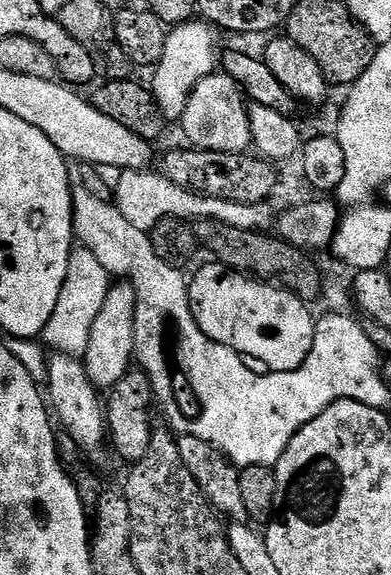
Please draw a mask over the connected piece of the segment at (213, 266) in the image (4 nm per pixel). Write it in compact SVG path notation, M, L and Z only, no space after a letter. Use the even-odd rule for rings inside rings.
M209 261L206 267L201 267L188 280L189 308L203 333L211 337L219 345L227 345L232 351L246 360L258 359L262 368L269 371L294 371L307 361L315 341L315 315L312 315L310 304L283 287L273 283L262 283L260 279L242 275L240 271L230 271L216 261Z

